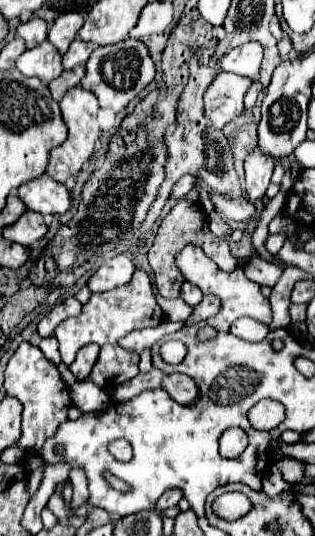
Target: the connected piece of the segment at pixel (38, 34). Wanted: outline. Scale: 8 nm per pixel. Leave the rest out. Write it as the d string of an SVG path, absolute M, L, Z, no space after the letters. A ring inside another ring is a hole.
M33 17L31 21L17 27L17 35L21 39L25 39L27 49L33 49L47 39L47 21L43 21L39 17Z

